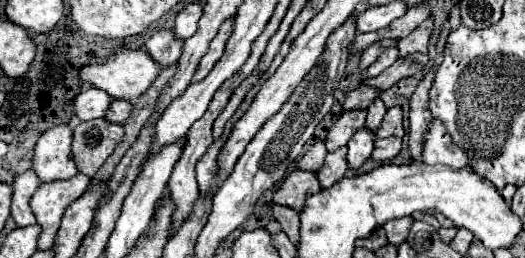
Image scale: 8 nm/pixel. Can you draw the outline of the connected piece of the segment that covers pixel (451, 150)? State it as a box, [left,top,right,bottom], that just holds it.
[421,119,467,167]

